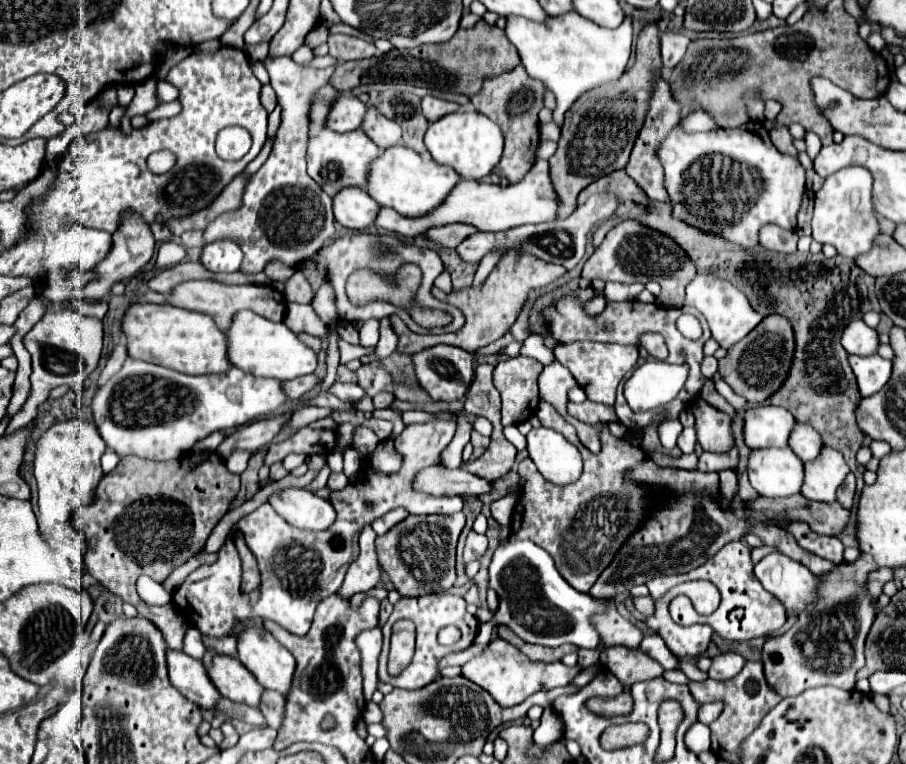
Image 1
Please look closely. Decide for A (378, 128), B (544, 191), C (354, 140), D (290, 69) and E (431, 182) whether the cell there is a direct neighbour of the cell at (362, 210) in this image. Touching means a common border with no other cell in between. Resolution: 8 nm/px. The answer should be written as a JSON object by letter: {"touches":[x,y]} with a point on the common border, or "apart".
{"A":"apart","B":{"touches":[376,215]},"C":{"touches":[348,187]},"D":{"touches":[332,213]},"E":{"touches":[372,198]}}

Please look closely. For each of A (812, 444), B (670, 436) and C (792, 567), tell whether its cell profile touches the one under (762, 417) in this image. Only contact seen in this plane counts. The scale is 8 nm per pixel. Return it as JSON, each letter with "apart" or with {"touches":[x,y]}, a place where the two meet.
{"A":{"touches":[789,434]},"B":"apart","C":"apart"}

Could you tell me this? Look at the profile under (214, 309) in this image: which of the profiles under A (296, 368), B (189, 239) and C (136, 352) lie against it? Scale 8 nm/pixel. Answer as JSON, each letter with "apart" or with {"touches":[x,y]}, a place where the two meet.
{"A":{"touches":[256,314]},"B":"apart","C":{"touches":[196,312]}}

